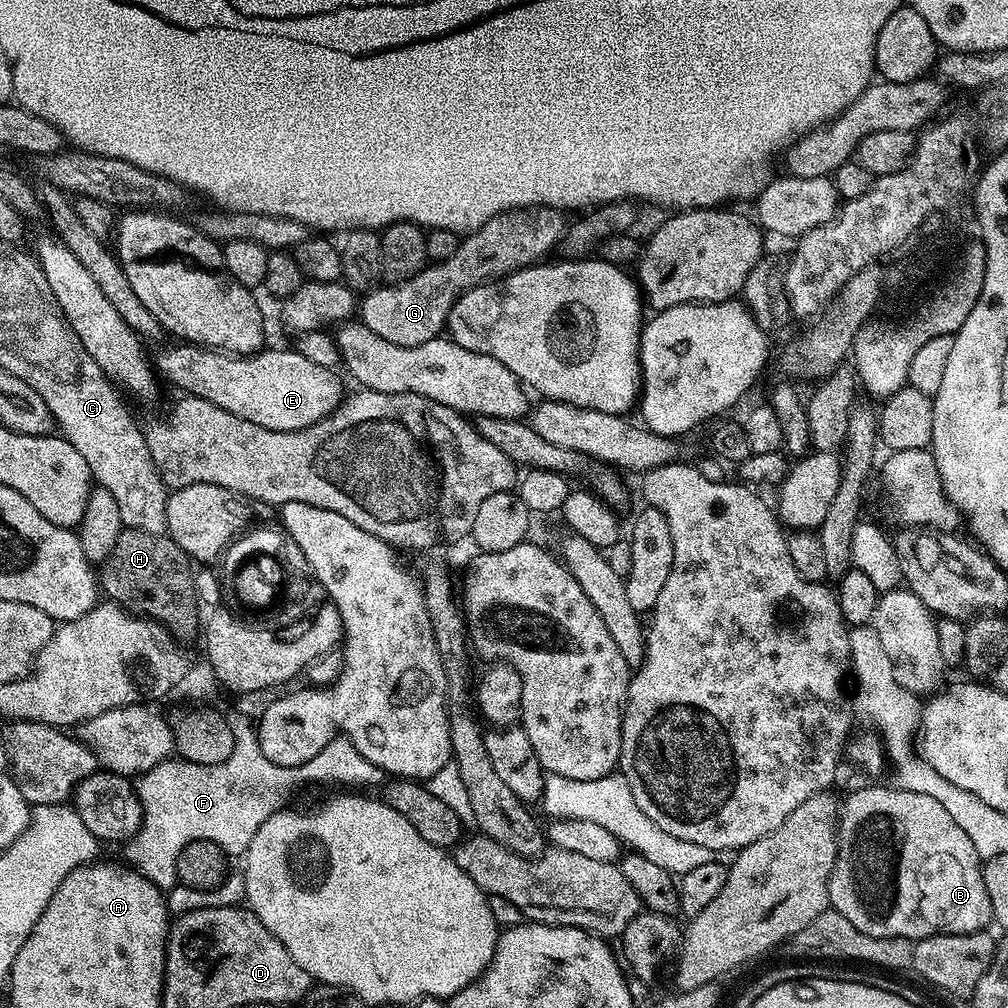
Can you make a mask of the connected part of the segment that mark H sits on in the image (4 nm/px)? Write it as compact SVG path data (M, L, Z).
M124 528L118 534L114 550L110 550L110 554L104 560L102 571L104 573L99 573L98 584L103 595L104 592L108 595L105 597L109 601L143 614L159 625L165 633L175 635L177 641L184 642L195 632L197 635L198 601L194 564L173 542L171 536L167 534L155 536L133 528Z

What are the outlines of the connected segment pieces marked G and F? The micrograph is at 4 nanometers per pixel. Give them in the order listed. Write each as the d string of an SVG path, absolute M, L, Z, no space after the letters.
M530 208L504 212L501 216L490 218L490 222L482 225L477 232L470 232L463 237L457 243L460 245L445 260L440 260L437 264L429 263L416 276L412 276L408 280L400 283L385 283L384 288L373 287L359 301L359 319L371 332L386 338L386 342L394 342L398 346L416 346L422 342L437 339L443 333L440 332L443 328L445 331L452 307L464 293L480 284L499 280L507 276L508 273L515 272L517 268L527 268L541 261L545 257L543 255L550 248L554 247L555 249L558 244L558 237L561 237L566 230L563 216L565 215L561 211L553 211L551 208Z
M240 750L233 751L229 756L214 764L190 763L178 758L167 758L157 761L144 773L144 778L136 782L137 795L140 798L144 817L141 829L136 835L136 842L129 843L125 848L129 865L141 876L147 878L161 890L169 890L177 884L177 856L190 841L212 841L219 846L225 855L239 857L249 846L249 836L252 832L250 818L254 814L256 796L254 791L260 789L268 794L284 792L298 788L306 783L310 784L370 784L379 785L382 773L372 763L366 766L360 762L360 753L339 752L334 756L323 756L320 752L306 764L298 767L280 767L266 759L246 758Z

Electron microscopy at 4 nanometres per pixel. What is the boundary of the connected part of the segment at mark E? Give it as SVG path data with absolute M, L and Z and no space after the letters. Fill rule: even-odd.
M187 342L177 344L180 345L176 349L162 349L157 354L156 360L154 356L154 364L159 375L163 379L165 376L166 379L173 380L178 387L184 388L180 390L185 393L202 396L212 404L225 408L230 414L239 416L241 420L257 424L259 428L275 432L293 432L299 428L309 428L311 424L332 415L340 407L342 397L345 395L344 388L333 369L318 366L318 362L310 362L310 358L295 350L287 352L284 348L269 347L267 350L253 352L250 356L237 356L219 350L209 350L203 346L193 346Z

